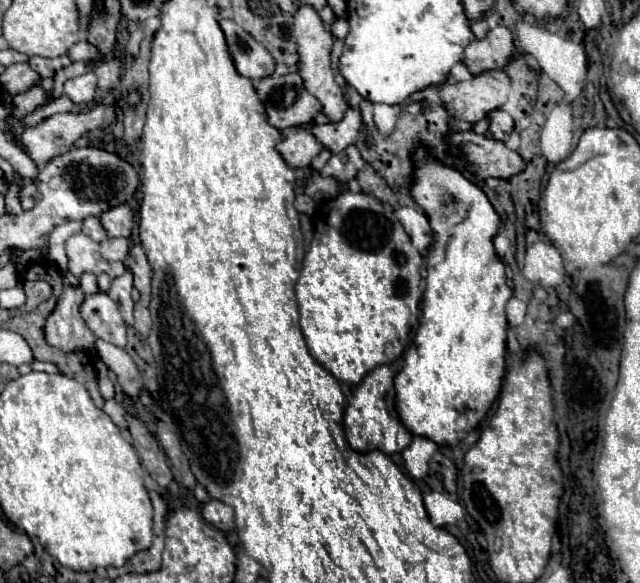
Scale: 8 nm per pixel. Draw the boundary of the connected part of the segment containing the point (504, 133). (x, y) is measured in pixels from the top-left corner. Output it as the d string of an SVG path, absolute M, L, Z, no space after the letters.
M502 109L488 111L488 115L486 115L486 117L488 117L488 121L490 121L488 131L492 133L492 139L506 141L506 137L510 135L510 131L512 131L512 127L514 127L512 117L510 117L506 111L502 111Z

